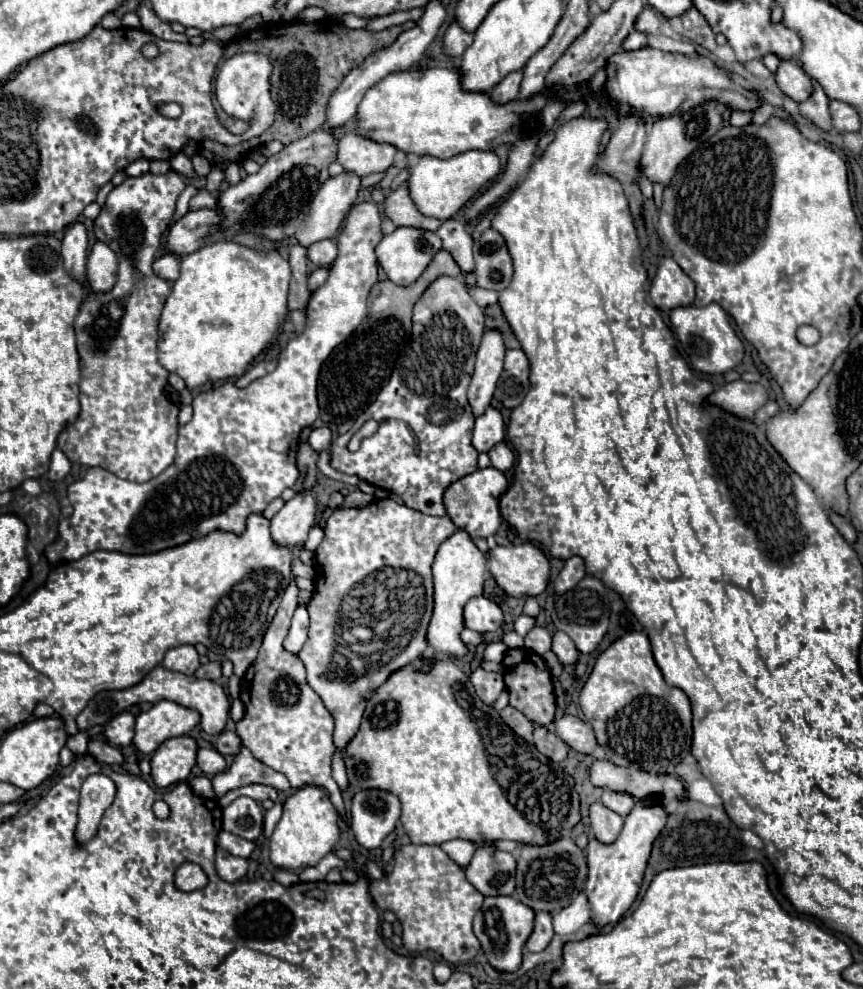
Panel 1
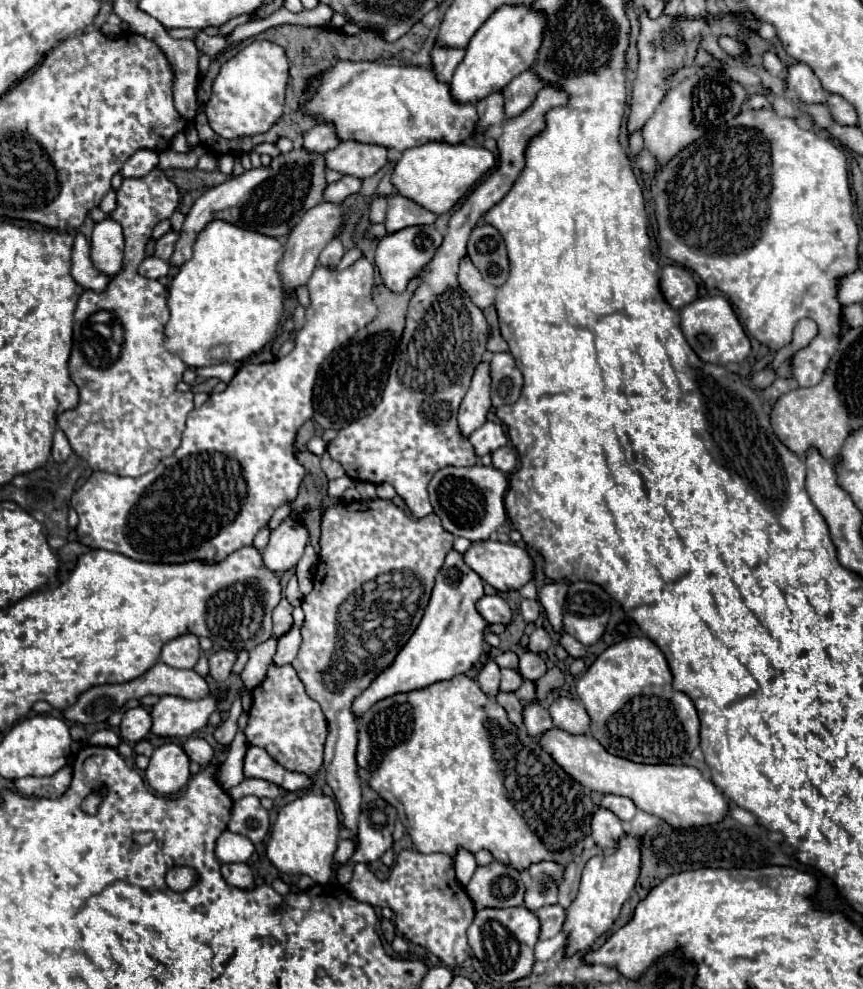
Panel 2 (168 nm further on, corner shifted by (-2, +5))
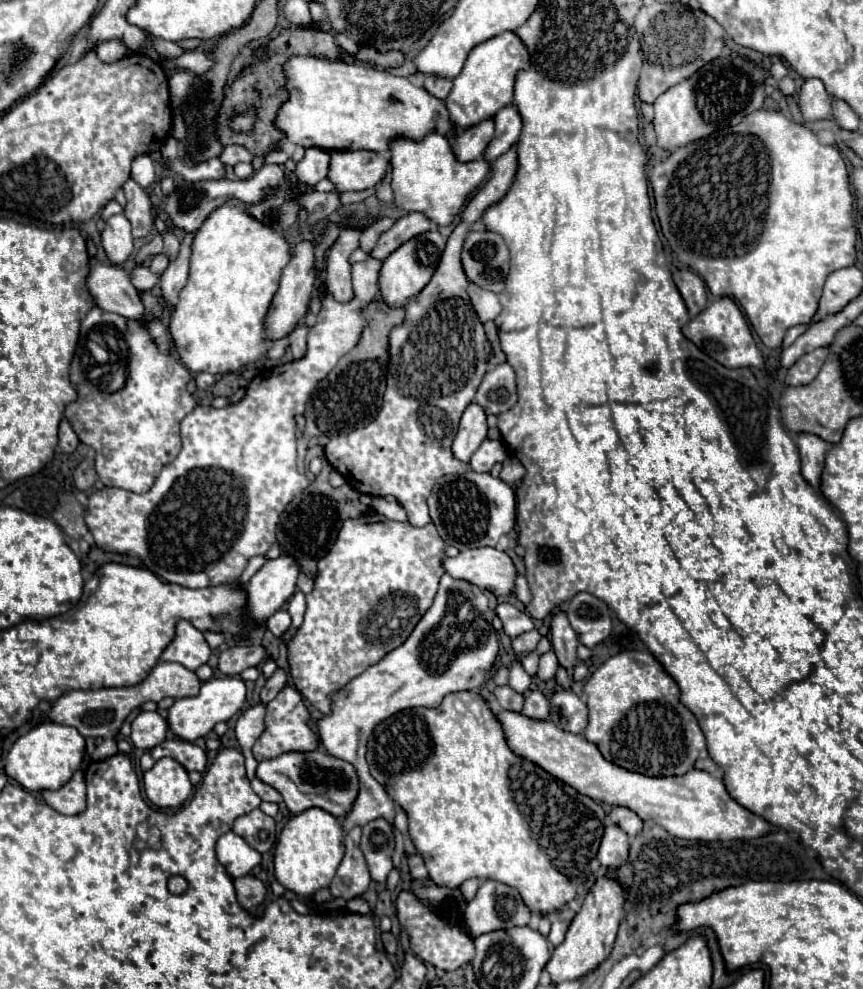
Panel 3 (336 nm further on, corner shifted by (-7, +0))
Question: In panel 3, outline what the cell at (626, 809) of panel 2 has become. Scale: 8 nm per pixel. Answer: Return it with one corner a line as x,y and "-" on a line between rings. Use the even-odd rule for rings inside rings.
617,806
617,808
611,810
609,818
611,818
613,824
617,824
629,836
637,836
641,832
641,828
643,828
643,820
629,808
619,808

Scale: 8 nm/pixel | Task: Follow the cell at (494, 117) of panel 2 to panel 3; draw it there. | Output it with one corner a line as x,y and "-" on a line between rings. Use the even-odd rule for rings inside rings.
483,120
477,126
471,126
467,130
463,130
461,134
457,134
453,138
453,154
459,162
473,162
475,158
481,158
487,144
493,138
493,120

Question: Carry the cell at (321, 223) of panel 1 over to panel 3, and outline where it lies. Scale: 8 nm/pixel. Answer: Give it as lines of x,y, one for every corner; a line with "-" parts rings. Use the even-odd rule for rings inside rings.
311,242
297,244
291,262
283,270
279,290
277,290
277,294
269,306
269,312
265,316
265,338
267,340
281,340
281,338
289,336
297,328
297,324
305,318
307,308
309,308
309,300
311,300
311,292
313,292
315,280
317,280
313,250
315,250
315,246

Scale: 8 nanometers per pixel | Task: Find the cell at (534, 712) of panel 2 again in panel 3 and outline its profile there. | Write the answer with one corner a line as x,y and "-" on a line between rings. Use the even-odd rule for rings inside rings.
531,690
527,692
521,714
535,718
535,720
547,720
549,718
549,700
539,690

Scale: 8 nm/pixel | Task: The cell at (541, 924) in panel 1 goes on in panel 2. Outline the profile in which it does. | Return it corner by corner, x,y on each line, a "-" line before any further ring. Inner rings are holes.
548,905
538,909
536,917
540,919
540,939
550,939
562,929
566,911
560,905

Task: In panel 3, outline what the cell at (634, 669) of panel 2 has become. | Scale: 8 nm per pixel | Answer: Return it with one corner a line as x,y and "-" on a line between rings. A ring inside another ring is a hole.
631,650
609,658
589,676
583,692
589,706
589,724
583,736
599,748
605,760
613,762
615,766
655,778
683,776
693,768
699,752
705,748
705,736
695,716
679,700
679,686
649,652

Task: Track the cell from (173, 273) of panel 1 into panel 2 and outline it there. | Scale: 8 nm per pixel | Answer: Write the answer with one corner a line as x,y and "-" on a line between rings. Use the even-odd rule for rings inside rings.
148,257
142,261
140,269
138,269
144,277
150,277
150,279
160,279
160,277
166,277
168,271
170,271
170,265
168,261
164,259
158,259
158,257

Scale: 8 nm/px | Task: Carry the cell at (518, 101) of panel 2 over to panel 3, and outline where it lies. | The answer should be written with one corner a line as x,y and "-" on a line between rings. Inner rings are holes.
505,106
503,110
499,110
495,114
493,122
495,122
495,134
493,134
493,140
489,142
489,146
483,154
483,158
487,162
493,162
501,154
505,154
519,140
519,134
523,128
523,122
521,122
515,106

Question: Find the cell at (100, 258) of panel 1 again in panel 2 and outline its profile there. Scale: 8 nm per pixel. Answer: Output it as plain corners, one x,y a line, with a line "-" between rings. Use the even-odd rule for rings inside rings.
106,217
104,221
96,223
92,233
92,263
94,267
114,277
122,269
122,251
124,251
124,239
122,239
122,227

